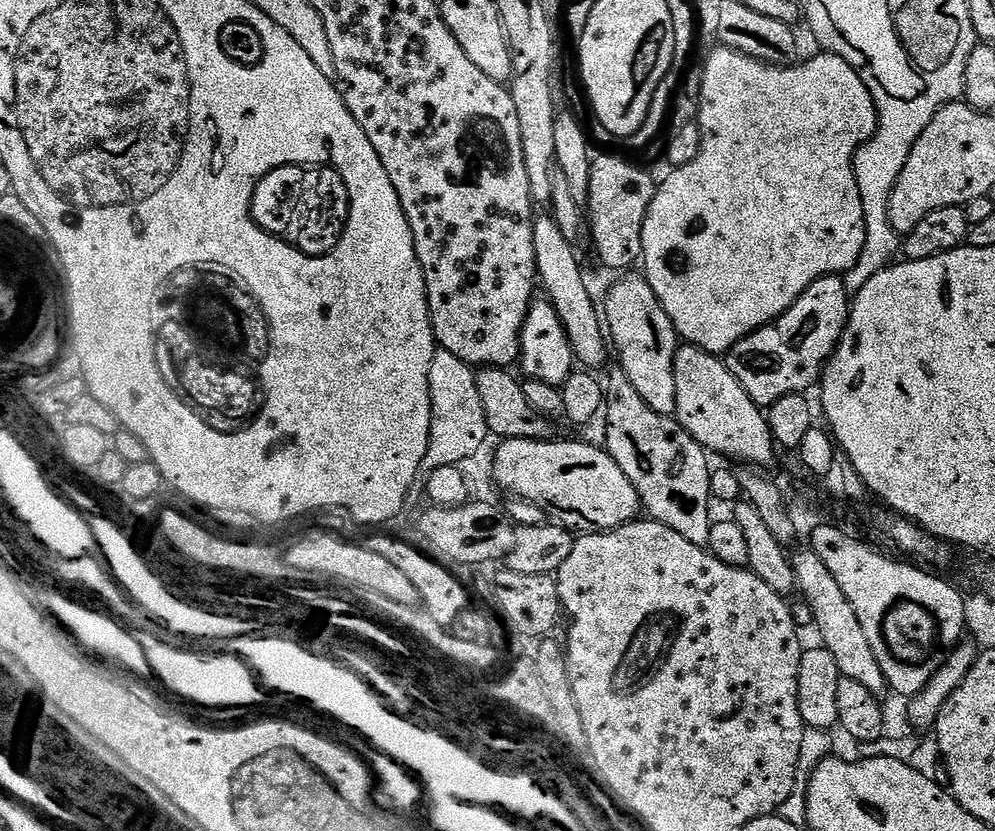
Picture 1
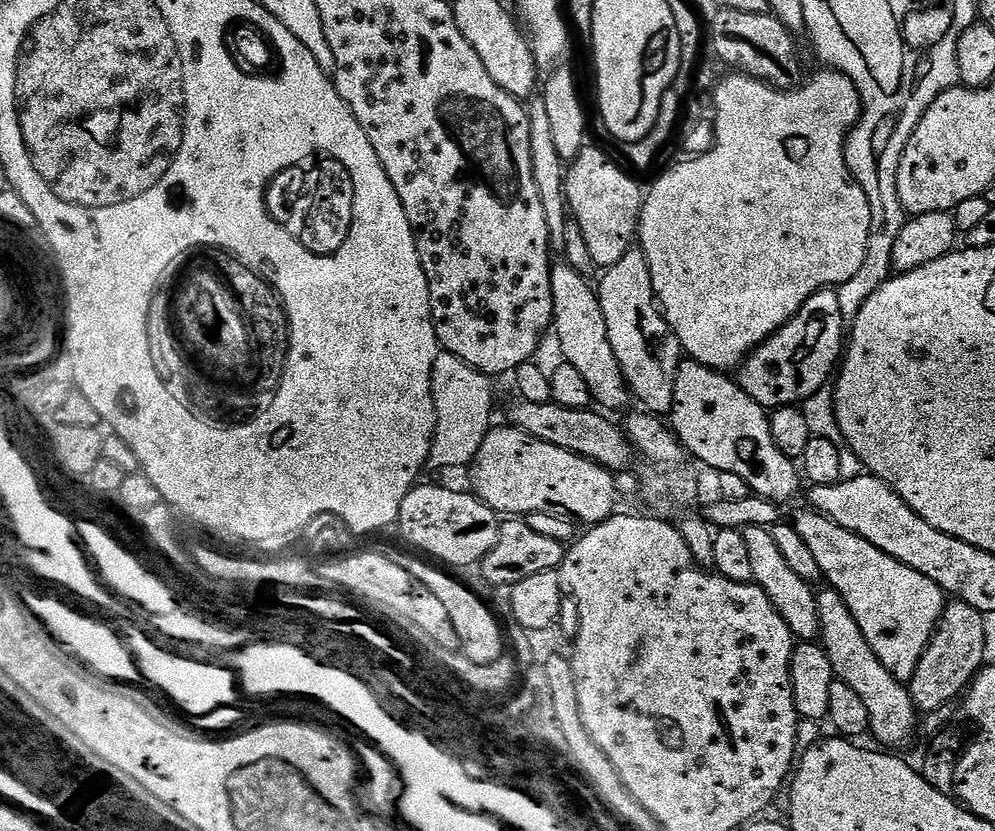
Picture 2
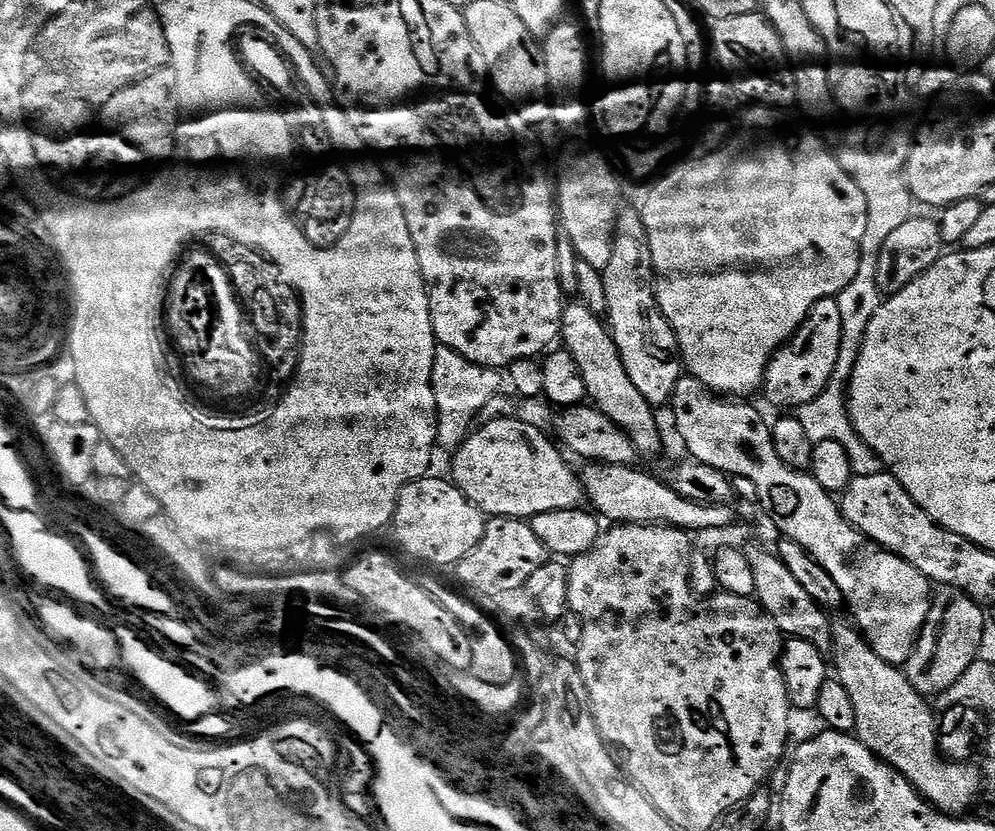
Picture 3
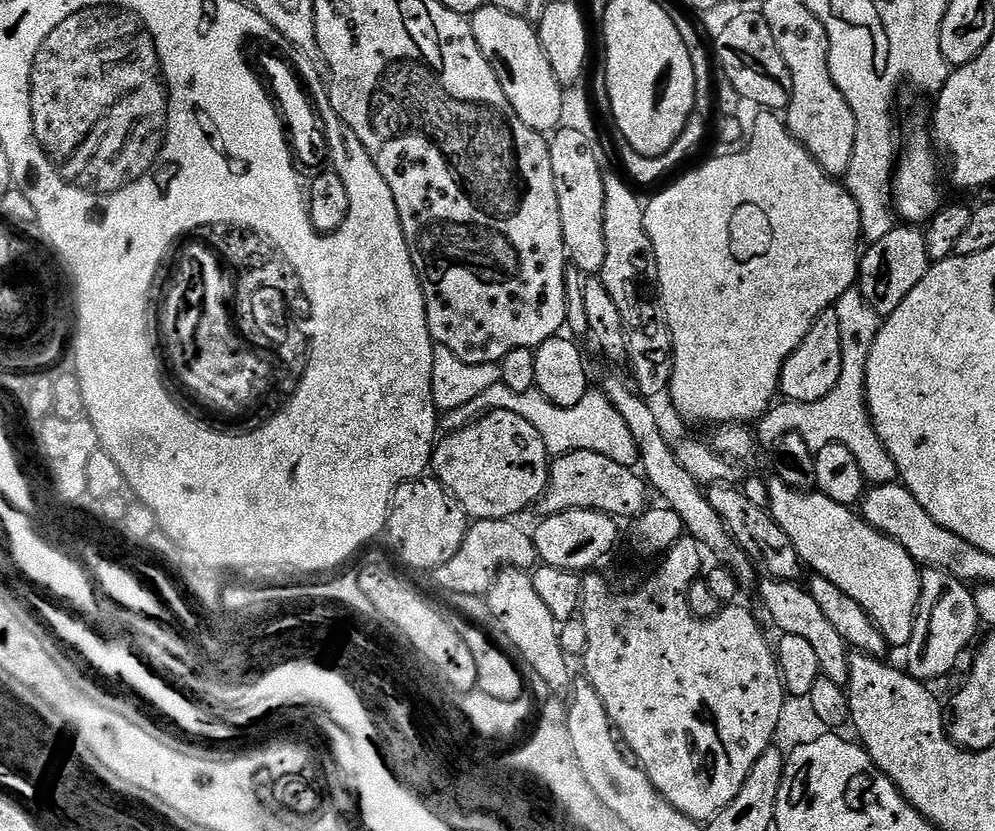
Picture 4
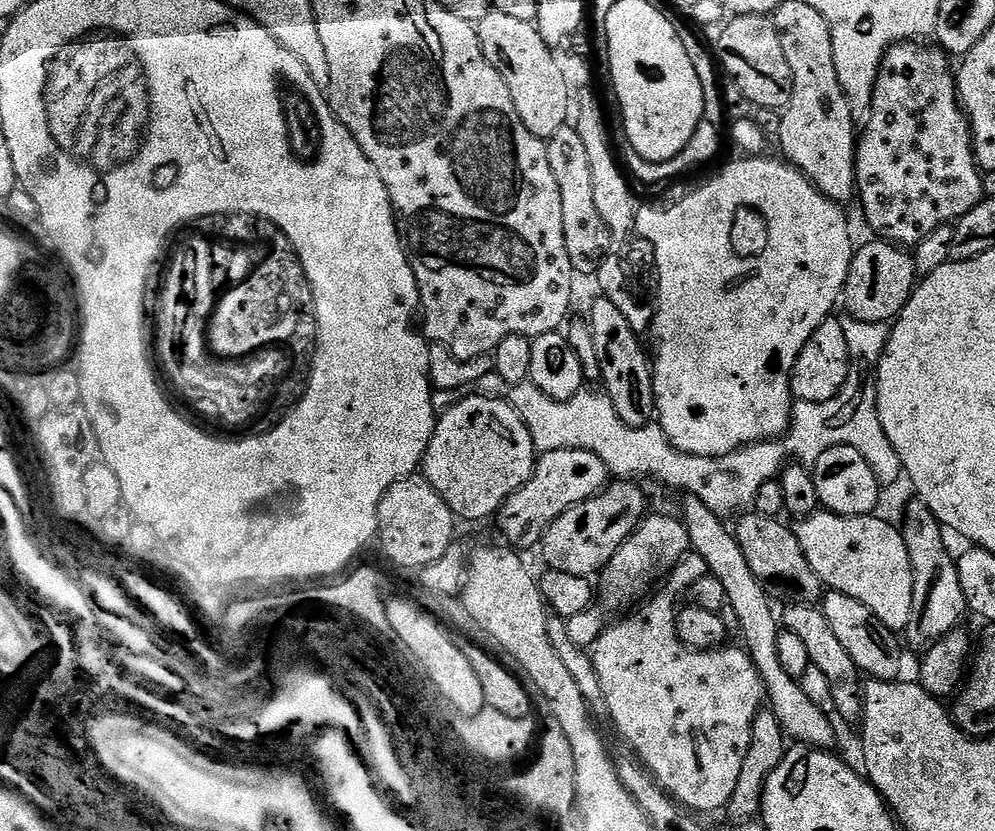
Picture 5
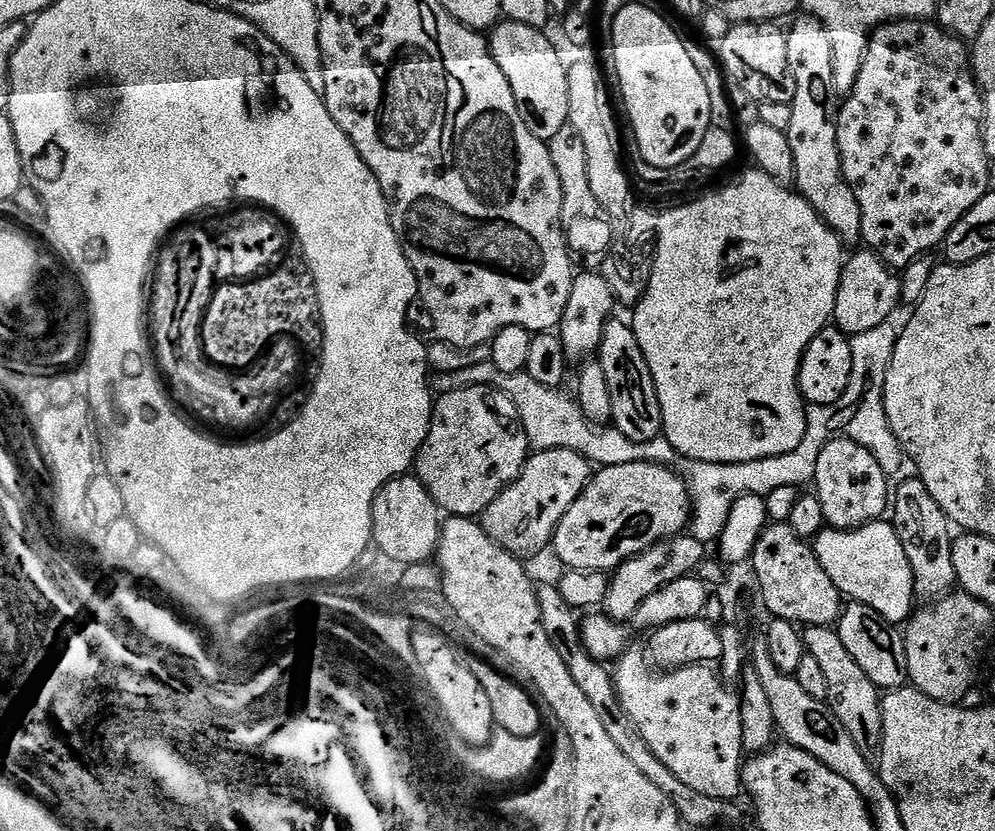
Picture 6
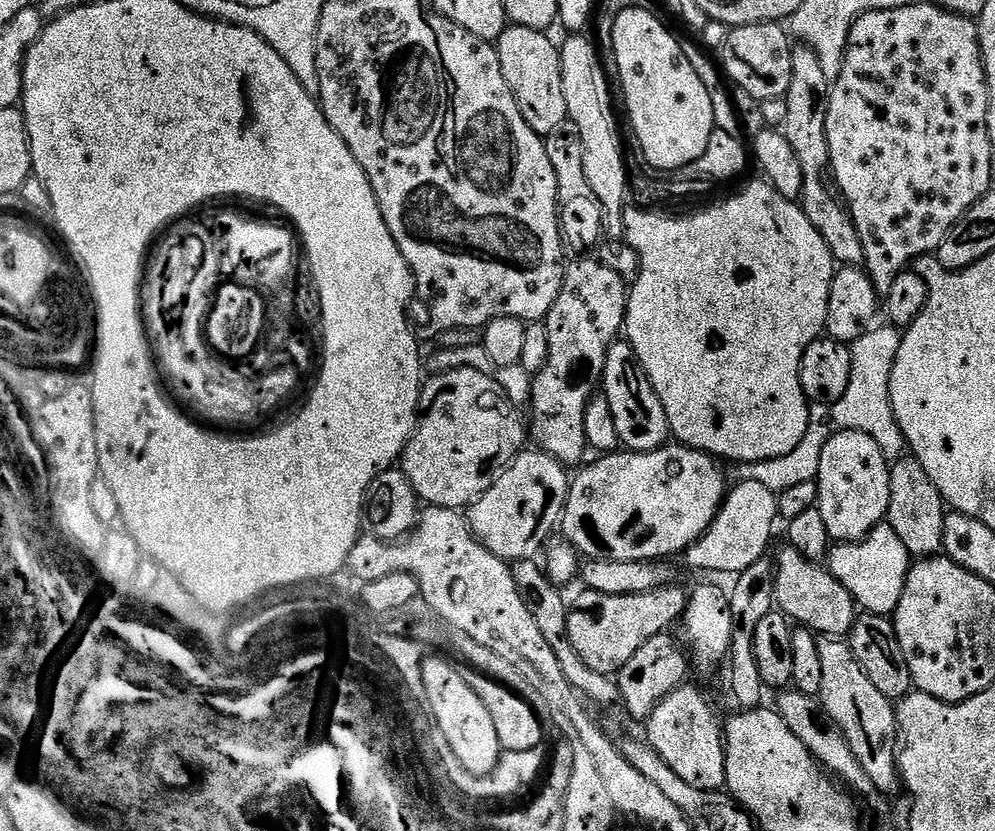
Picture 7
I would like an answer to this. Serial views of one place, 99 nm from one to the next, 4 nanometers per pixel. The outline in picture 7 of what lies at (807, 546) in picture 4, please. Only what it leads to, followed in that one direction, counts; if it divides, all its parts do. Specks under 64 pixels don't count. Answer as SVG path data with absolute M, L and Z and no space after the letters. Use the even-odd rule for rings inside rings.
M885 522L879 524L865 540L837 543L826 557L826 567L838 582L842 582L842 586L846 586L846 590L850 590L864 612L891 617L904 593L910 557L906 546L902 546L902 538L898 538L898 534L894 534L892 527Z

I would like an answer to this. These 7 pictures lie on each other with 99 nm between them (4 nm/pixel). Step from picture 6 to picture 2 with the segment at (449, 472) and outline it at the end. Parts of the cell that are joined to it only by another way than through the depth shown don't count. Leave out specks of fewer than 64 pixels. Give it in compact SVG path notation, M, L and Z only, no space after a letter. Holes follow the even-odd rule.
M496 426L488 432L470 465L471 487L483 504L508 518L527 518L532 512L547 509L584 526L600 524L613 516L617 511L617 477L613 473L577 453L539 441L515 426L507 427Z

